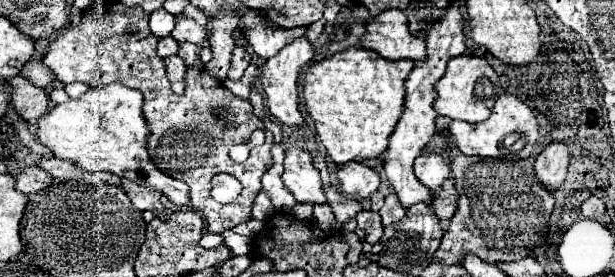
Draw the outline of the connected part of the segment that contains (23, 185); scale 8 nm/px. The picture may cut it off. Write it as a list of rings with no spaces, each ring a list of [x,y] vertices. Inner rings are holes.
[[[27,167],[17,175],[17,189],[25,195],[37,193],[41,189],[45,189],[47,185],[51,185],[53,177],[45,171],[41,171],[39,167]]]

